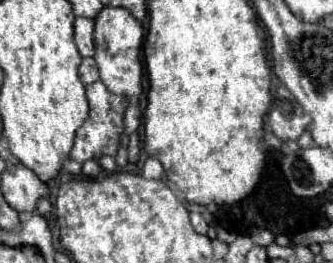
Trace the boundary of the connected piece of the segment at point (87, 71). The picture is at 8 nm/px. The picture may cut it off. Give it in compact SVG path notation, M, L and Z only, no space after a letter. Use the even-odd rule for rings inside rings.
M91 57L83 59L83 63L81 63L81 67L79 67L79 77L81 77L81 81L83 81L85 85L89 85L89 83L93 83L93 81L99 79L99 71L97 71L95 59L91 59Z

